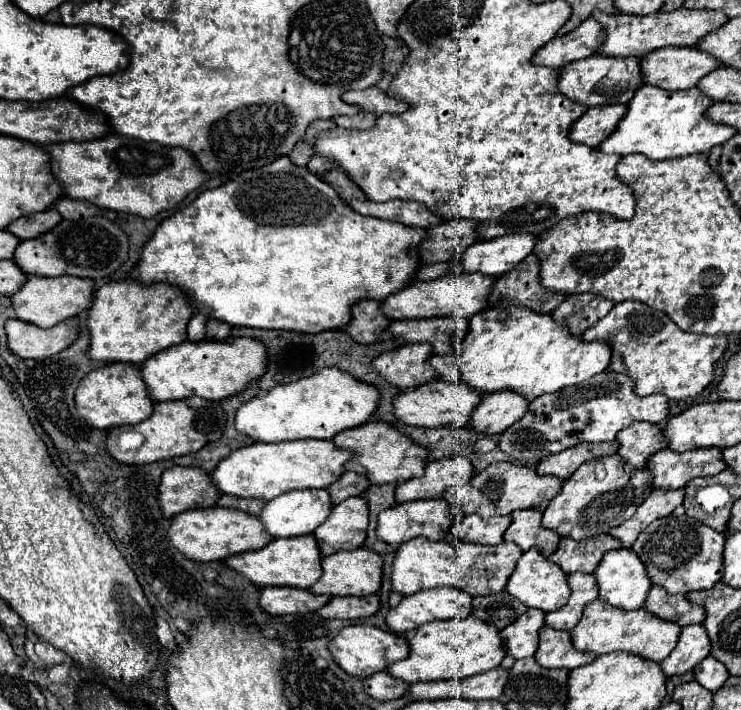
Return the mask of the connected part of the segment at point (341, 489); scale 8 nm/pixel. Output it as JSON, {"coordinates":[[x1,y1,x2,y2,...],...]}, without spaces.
{"coordinates":[[342,474,334,484,328,486,328,494,332,504,338,504,350,496,362,496,364,490,368,488,366,478,362,478,360,474]]}

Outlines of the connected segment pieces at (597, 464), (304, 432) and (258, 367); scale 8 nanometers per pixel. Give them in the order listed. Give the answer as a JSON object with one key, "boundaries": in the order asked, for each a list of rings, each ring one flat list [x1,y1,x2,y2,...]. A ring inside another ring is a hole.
{"boundaries":[[[616,454,584,462,550,500,542,514,542,526,560,534,560,538,586,540,608,534,610,528,632,518,636,508,650,494,650,472,646,468,624,472,622,458]],[[318,370,310,378,286,386,274,386,266,396,252,398,242,404,234,418,236,432,250,436,256,442,284,442,284,440,332,440,348,428,362,426,374,414,378,404,378,390,364,382,350,378,338,370]],[[234,338,234,344,230,342,182,342,180,346,172,346,170,350,164,350,162,354,156,354,150,358,150,362,142,364,142,380,148,388,148,394,154,402,166,402,166,400,186,400,192,396,204,398,204,400,224,400,238,392,242,392,248,382,258,380,266,372,266,348,262,342,252,338]]]}

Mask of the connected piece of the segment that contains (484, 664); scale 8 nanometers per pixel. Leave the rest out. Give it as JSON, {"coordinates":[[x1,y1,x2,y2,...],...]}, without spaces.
{"coordinates":[[474,616,460,620,434,620,416,628,414,636,408,640,410,654,408,658,388,666,388,672,394,678,400,678,408,684,412,682,430,682,430,680,462,680,474,674,488,672,498,668,506,656,500,630,492,624,486,624]]}

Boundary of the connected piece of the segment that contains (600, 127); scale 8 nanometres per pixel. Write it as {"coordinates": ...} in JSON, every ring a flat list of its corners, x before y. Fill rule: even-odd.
{"coordinates":[[594,106,588,108,570,128,570,140,578,144,586,144,590,148,598,146,602,138,612,134,614,126,620,122,622,114,626,112,626,106]]}

